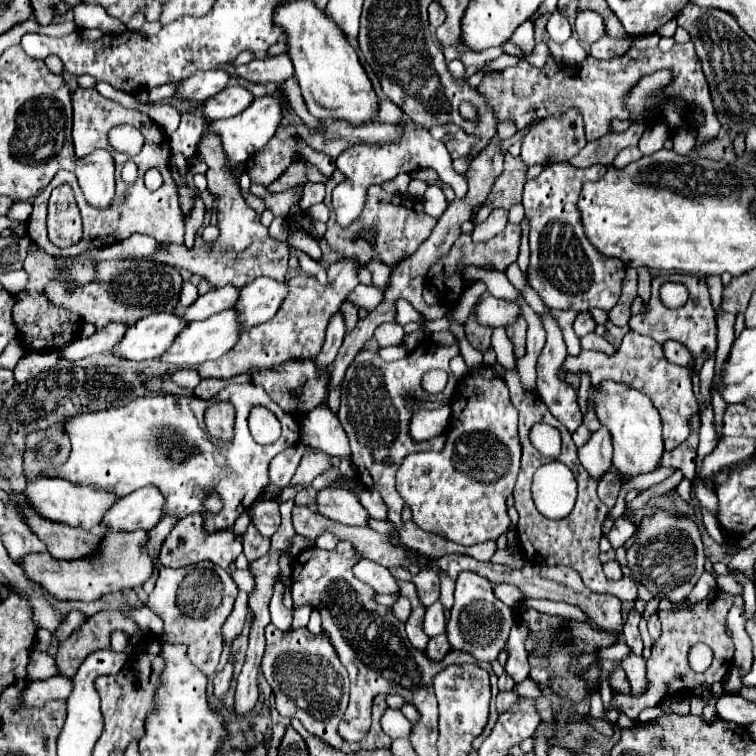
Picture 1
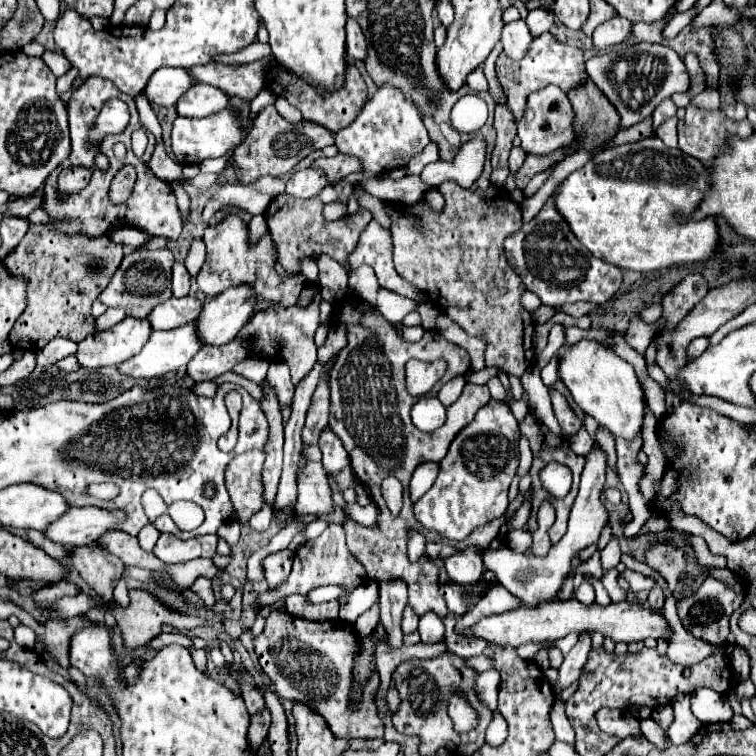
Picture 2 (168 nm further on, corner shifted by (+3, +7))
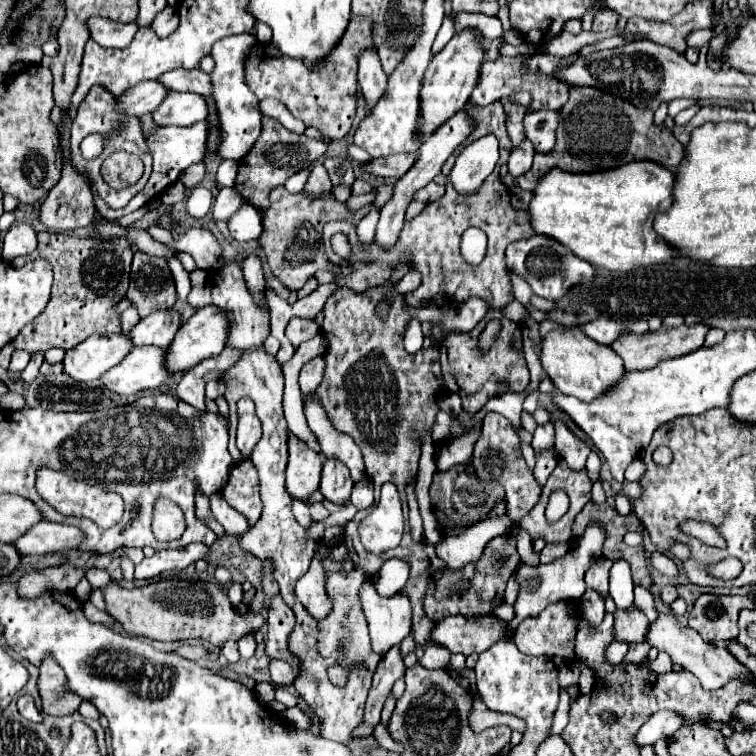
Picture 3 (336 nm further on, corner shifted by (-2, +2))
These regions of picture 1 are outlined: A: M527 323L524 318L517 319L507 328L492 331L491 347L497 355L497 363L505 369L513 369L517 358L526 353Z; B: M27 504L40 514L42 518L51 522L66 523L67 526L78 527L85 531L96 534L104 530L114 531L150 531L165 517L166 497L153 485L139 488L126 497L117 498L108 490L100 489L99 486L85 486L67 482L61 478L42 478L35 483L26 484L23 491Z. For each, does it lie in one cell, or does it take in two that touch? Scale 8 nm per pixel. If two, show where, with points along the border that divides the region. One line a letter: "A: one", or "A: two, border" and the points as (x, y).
A: two, border (505, 328), (507, 337), (513, 345), (513, 354), (516, 358)
B: two, border (119, 498), (103, 514), (100, 521), (100, 529), (102, 531)

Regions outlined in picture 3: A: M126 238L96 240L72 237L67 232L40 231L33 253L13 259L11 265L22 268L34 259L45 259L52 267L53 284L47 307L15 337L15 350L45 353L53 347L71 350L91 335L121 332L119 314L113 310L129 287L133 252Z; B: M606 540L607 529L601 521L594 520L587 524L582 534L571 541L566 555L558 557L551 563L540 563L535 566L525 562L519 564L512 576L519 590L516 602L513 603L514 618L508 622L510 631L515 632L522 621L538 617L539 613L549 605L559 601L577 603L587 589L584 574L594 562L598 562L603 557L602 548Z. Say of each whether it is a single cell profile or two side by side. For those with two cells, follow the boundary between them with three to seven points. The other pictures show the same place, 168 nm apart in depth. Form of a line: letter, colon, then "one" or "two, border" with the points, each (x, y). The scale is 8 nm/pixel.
A: one
B: one

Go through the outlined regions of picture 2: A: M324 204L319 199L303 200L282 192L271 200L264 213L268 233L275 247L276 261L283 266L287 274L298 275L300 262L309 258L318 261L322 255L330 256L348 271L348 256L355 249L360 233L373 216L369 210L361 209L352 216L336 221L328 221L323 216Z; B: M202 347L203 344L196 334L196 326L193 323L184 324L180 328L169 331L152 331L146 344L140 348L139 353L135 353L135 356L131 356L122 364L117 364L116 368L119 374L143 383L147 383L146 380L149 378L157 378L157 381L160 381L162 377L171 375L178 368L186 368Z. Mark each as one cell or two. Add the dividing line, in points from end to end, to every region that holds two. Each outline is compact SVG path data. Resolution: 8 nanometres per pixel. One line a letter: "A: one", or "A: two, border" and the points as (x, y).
A: one
B: one

